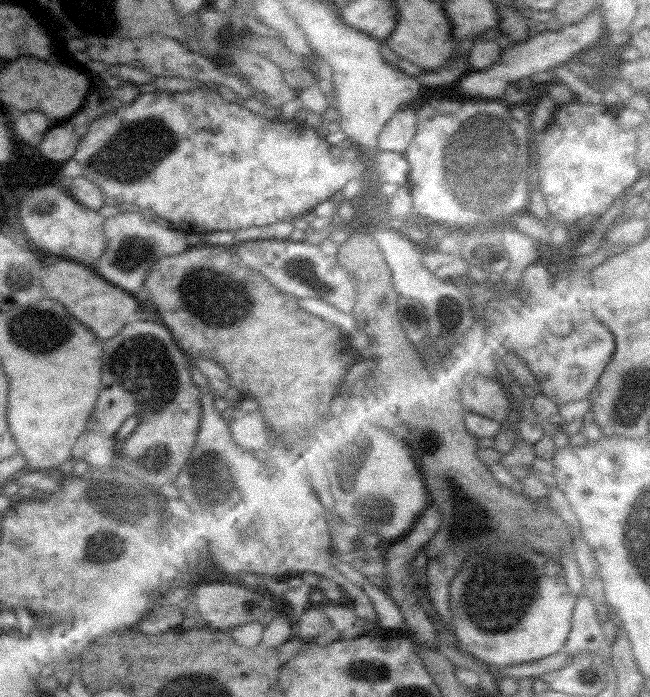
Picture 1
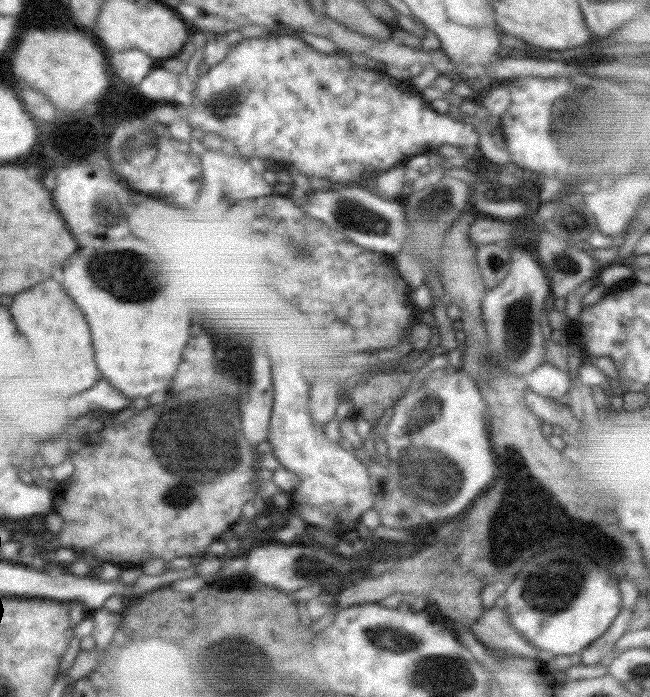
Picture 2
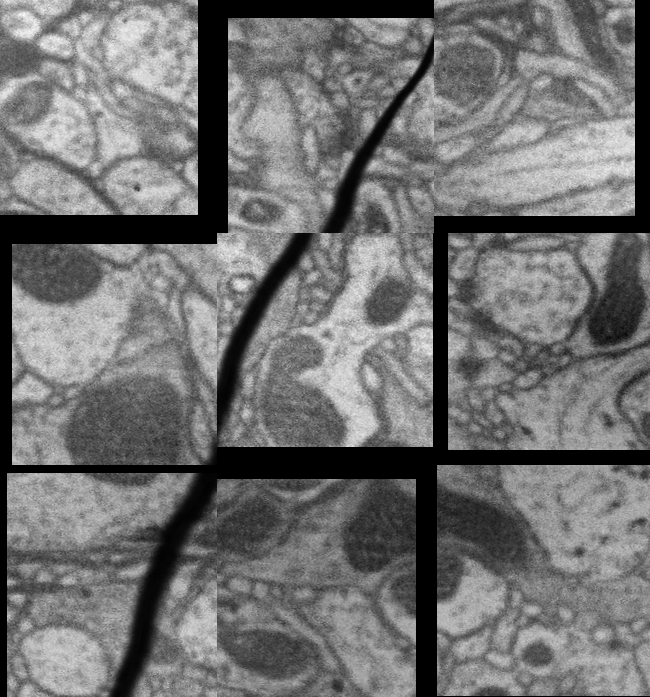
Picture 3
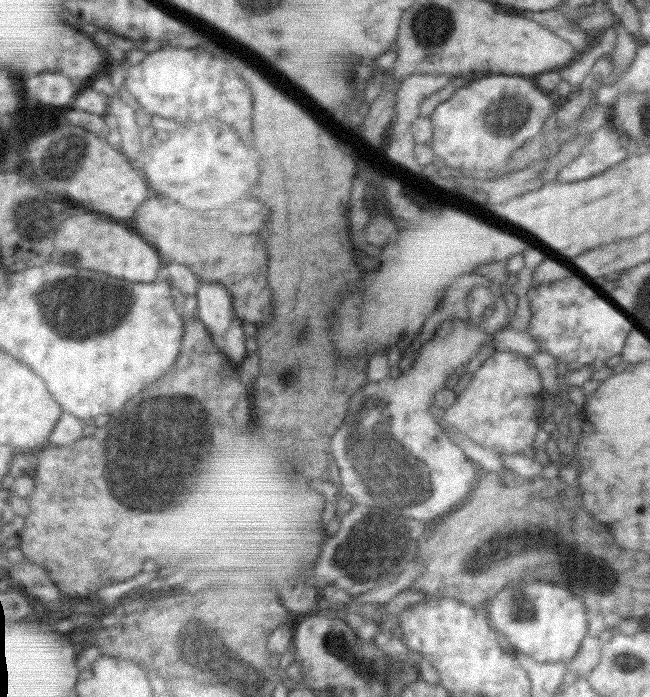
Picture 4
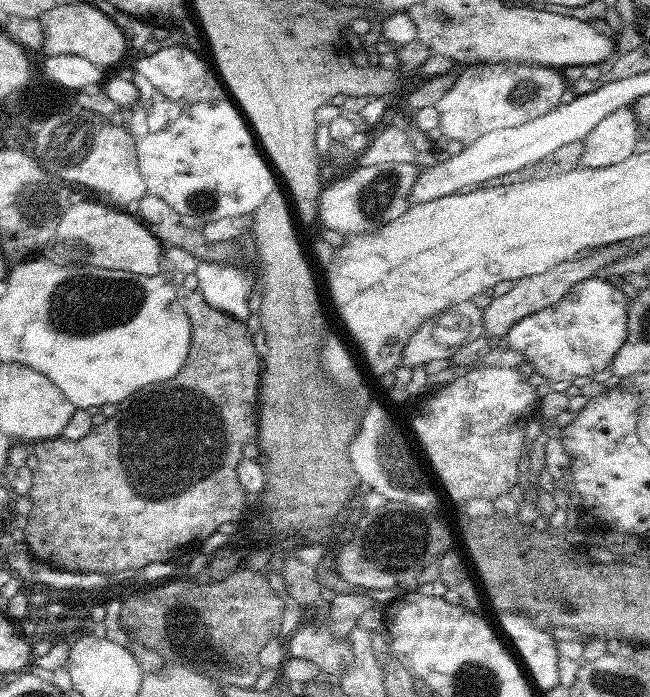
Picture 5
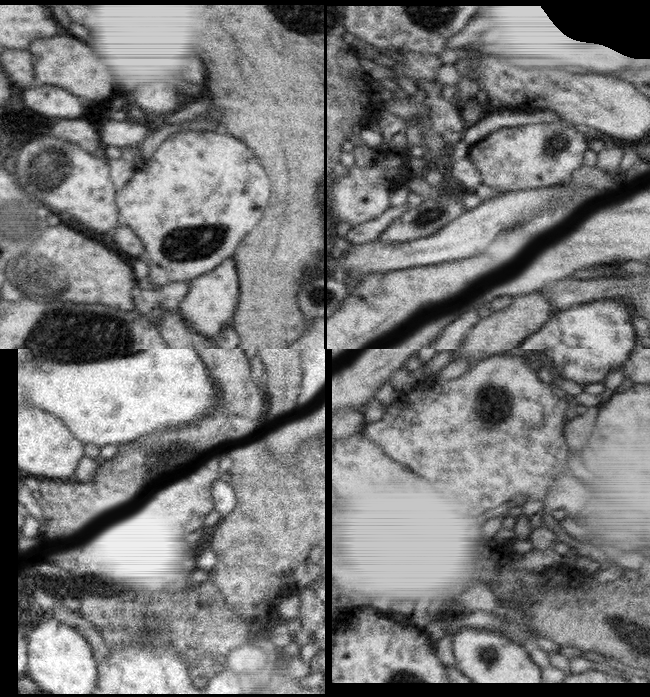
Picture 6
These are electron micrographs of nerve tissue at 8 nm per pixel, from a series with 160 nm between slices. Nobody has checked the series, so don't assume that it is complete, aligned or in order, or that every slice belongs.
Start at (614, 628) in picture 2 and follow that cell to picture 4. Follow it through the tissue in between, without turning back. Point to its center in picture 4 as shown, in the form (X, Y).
(544, 678)

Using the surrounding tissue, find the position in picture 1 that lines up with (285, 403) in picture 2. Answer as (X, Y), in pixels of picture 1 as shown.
(207, 452)

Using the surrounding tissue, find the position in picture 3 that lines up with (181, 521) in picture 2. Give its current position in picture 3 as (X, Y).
(102, 514)

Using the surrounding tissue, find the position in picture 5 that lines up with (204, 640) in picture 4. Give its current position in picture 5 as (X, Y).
(201, 632)

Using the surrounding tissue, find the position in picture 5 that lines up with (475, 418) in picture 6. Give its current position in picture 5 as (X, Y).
(477, 419)

